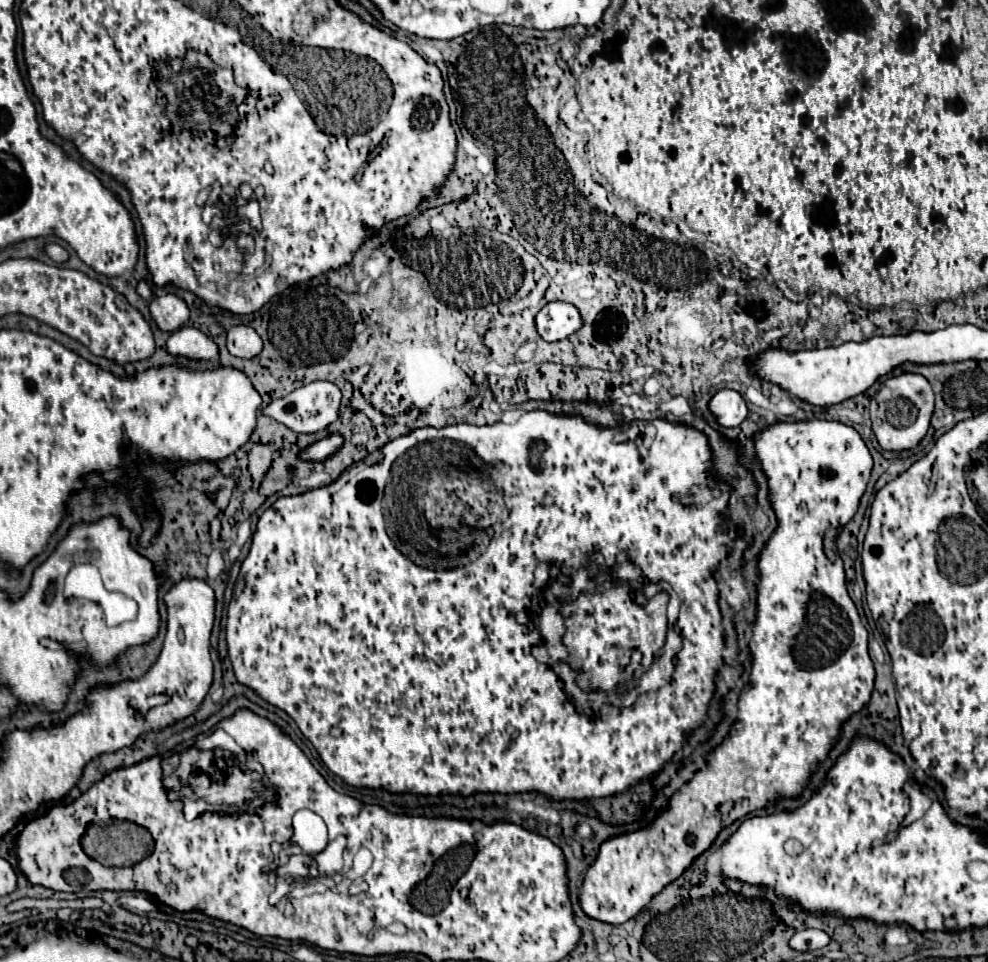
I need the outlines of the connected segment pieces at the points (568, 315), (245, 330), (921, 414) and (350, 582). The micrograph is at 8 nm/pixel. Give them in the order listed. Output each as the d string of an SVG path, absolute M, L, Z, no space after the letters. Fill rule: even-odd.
M553 301L539 311L539 315L535 317L535 325L545 341L561 341L579 331L583 327L583 319L575 305Z
M237 325L227 331L227 349L235 357L251 359L259 355L261 347L261 337L247 325Z
M901 373L889 377L871 397L869 413L871 413L873 433L883 449L887 451L911 449L925 437L929 429L929 419L933 413L933 389L929 381L917 373Z
M531 411L531 413L525 413L525 415L523 415L523 417L521 417L521 419L519 419L519 421L517 421L517 423L515 423L515 425L505 425L505 423L501 423L501 421L499 421L499 423L493 423L493 425L485 425L485 427L475 427L475 425L469 425L469 423L459 423L459 425L449 425L449 427L443 427L443 429L435 429L435 439L453 439L453 441L461 441L461 443L465 443L465 445L469 445L469 447L473 447L473 449L475 449L475 453L477 453L477 455L479 455L479 457L481 457L481 459L483 459L483 461L487 461L487 463L503 463L503 467L505 467L505 473L507 473L507 475L505 475L505 481L503 481L503 493L505 493L505 503L507 503L507 509L509 509L509 519L507 519L507 525L505 525L505 529L503 529L503 533L501 533L501 535L499 535L499 537L495 537L495 539L493 539L493 541L491 541L491 543L489 543L489 547L487 547L487 549L485 549L485 551L483 551L483 555L481 555L481 557L479 557L479 559L475 559L475 561L473 561L473 563L469 563L469 567L457 567L457 569L449 569L449 571L431 571L431 569L425 569L425 567L419 567L419 565L415 565L415 563L413 563L413 561L409 561L409 559L407 559L407 557L405 557L405 555L403 555L403 553L401 553L401 551L397 551L397 549L395 549L395 545L393 545L393 541L391 541L391 539L389 539L389 535L387 535L387 531L385 531L385 519L383 519L383 513L381 513L381 499L383 499L383 489L385 489L385 485L387 485L387 481L389 481L389 479L391 479L391 465L393 465L393 461L395 461L395 459L397 459L397 457L399 457L399 439L395 439L395 441L389 441L389 443L387 443L387 445L385 445L385 447L381 447L381 449L377 449L377 451L373 451L373 453L371 453L371 455L367 455L367 457L365 457L365 459L363 459L363 461L359 461L359 463L355 463L355 465L351 465L351 467L349 467L349 469L347 469L347 471L343 471L343 475L341 475L341 477L339 477L339 479L337 479L337 483L335 483L335 481L333 481L333 483L329 483L329 485L325 485L325 487L319 487L319 489L311 489L311 491L307 491L307 493L301 493L301 495L293 495L293 497L279 497L279 499L277 499L277 501L275 501L275 503L273 503L273 505L271 505L271 507L269 507L269 509L267 509L267 511L265 511L265 513L263 513L263 515L261 515L261 517L259 517L259 523L257 523L257 531L255 531L255 535L253 535L253 543L251 543L251 549L249 549L249 555L247 555L247 559L245 559L245 561L243 561L243 563L241 563L241 571L239 571L239 577L237 577L237 581L235 581L235 589L233 589L233 599L231 599L231 603L229 603L229 615L227 615L227 648L228 648L228 657L229 657L229 660L230 660L230 661L231 661L231 663L233 663L233 671L235 671L235 677L237 677L237 681L239 681L239 683L243 683L243 685L247 685L247 687L251 687L251 689L255 689L255 691L257 691L257 693L259 693L259 695L261 695L261 697L263 697L263 699L267 699L267 701L269 701L269 703L273 703L273 705L277 705L277 707L281 707L281 709L283 709L283 711L287 711L287 715L291 715L291 717L293 717L293 719L295 719L295 723L297 723L297 725L299 725L299 729L301 729L301 733L303 733L303 735L305 735L305 737L307 737L307 739L309 739L309 741L311 741L311 743L313 743L313 747L315 747L315 749L317 749L317 753L319 753L319 755L321 755L321 761L323 761L323 763L325 763L325 765L327 765L327 767L329 767L329 771L333 771L333 773L335 773L335 775L339 775L339 777L341 777L341 779L345 779L345 781L347 781L347 783L349 783L349 785L355 785L355 787L373 787L373 789L377 789L377 787L385 787L385 789L389 789L389 791L393 791L393 793L403 793L403 791L411 791L411 793L421 793L421 795L427 795L427 793L431 793L431 795L437 795L437 793L461 793L461 795L473 795L473 793L477 793L477 791L487 791L487 793L521 793L521 791L533 791L533 789L535 789L535 791L539 791L539 793L543 793L543 795L549 795L549 797L551 797L551 799L591 799L591 797L607 797L607 795L615 795L615 793L621 793L621 791L625 791L625 789L627 789L627 787L629 787L629 785L633 785L633 783L637 783L637 781L641 781L641 779L645 779L645 777L651 777L651 775L655 775L655 773L657 773L657 771L659 771L659 769L661 769L661 767L663 767L663 765L665 765L665 763L667 763L667 761L669 761L669 759L671 759L671 755L673 755L673 753L675 753L675 751L679 751L679 749L681 749L681 745L683 745L683 741L685 741L685 739L687 739L687 735L689 735L689 733L691 733L691 731L693 731L693 729L695 729L695 727L697 727L697 725L699 725L699 723L701 723L701 721L703 721L703 717L705 717L705 713L707 713L707 705L709 705L709 699L711 699L711 693L713 693L713 689L715 689L715 683L713 683L713 679L715 679L715 673L717 673L717 669L719 669L719 665L721 665L721 651L723 651L723 631L721 631L721 613L719 613L719 607L717 607L717 585L715 585L715 581L713 581L713 579L711 579L711 571L713 571L713 569L715 569L715 567L717 567L717 561L719 561L719 557L723 557L723 555L725 555L725 549L727 549L727 539L729 539L729 535L727 535L727 531L729 531L729 527L731 527L731 525L729 525L729 523L727 523L727 521L723 521L723 517L721 517L721 513L723 513L723 509L725 509L725 505L727 505L727 497L723 497L723 495L721 495L721 497L715 497L715 499L711 499L711 501L709 501L709 503L705 503L705 505L703 505L703 507L685 507L685 505L679 505L679 503L677 503L677 501L675 501L675 495L679 495L679 493L689 493L689 491L691 491L691 487L695 487L695 485L701 485L701 483L709 483L709 481L713 481L713 477L711 477L711 475L709 475L709 467L711 467L711 463L709 463L709 461L711 461L711 451L709 451L709 445L707 445L707 439L705 439L705 435L703 435L703 433L699 433L699 431L695 431L695 429L691 429L691 427L685 427L685 425L673 425L673 423L667 423L667 421L663 421L663 419L657 419L657 421L655 421L655 425L653 425L653 431L651 431L651 435L653 435L653 437L651 437L651 443L645 443L645 441L643 441L643 435L641 435L641 429L637 429L637 427L639 427L639 425L653 425L653 423L643 423L643 421L639 421L639 423L635 423L635 429L633 429L633 425L623 425L623 427L617 427L617 429L597 429L597 427L593 427L593 425L589 425L589 423L585 423L585 421L583 421L583 419L581 419L581 417L559 417L559 415L549 415L549 413L545 413L545 411ZM597 553L601 553L601 555L603 555L603 557L605 557L605 569L611 569L611 567L613 567L613 577L614 577L614 579L613 579L613 581L619 581L619 582L615 582L615 583L614 583L614 584L618 584L618 583L622 583L622 584L627 584L627 585L628 585L628 587L629 587L629 592L633 592L633 593L627 593L627 589L625 589L625 587L611 587L611 583L607 583L607 585L605 585L605 591L601 591L601 593L595 593L595 595L591 595L591 593L594 593L594 592L595 592L595 591L596 591L596 587L601 587L601 586L603 586L603 584L604 584L604 577L603 577L603 576L598 576L598 577L597 577L597 578L590 578L590 575L599 575L599 573L598 573L598 571L597 571L597 570L596 570L596 568L595 568L595 563L597 563L597 565L598 565L598 559L599 559L599 558L598 558L598 555L597 555ZM636 577L637 577L637 583L639 583L639 585L647 585L647 583L656 583L656 584L648 584L648 585L647 585L647 586L645 586L645 587L643 587L643 593L644 593L644 596L645 596L645 599L646 599L646 600L649 600L649 599L651 599L651 598L653 598L653 597L654 597L654 596L655 596L655 595L656 595L656 594L658 594L658 593L660 593L660 592L666 592L666 593L668 593L668 594L669 594L669 596L670 596L670 598L669 598L669 602L668 602L668 607L667 607L667 595L657 595L657 597L655 597L655 599L651 599L651 601L649 601L649 603L645 603L645 605L639 605L639 603L643 603L643 597L641 597L641 593L639 593L639 591L633 591L633 589L634 589L634 585L635 585L635 579L636 579ZM537 587L539 587L539 589L541 589L541 591L543 591L543 593L545 593L545 595L547 595L547 599L553 599L553 597L562 597L562 596L564 596L564 597L566 597L566 598L567 598L567 600L570 600L570 599L572 599L572 600L575 600L575 599L577 599L577 597L578 597L578 594L580 594L580 592L582 592L582 591L585 591L585 593L581 593L581 595L579 595L579 599L577 599L577 601L575 601L575 603L563 603L563 609L561 609L561 611L563 611L563 617L565 617L565 625L567 625L567 633L565 633L565 637L563 637L563 643L565 643L565 645L567 645L567 647L569 647L569 649L571 649L571 659L569 659L569 661L571 661L571 667L573 667L573 669L577 669L577 673L579 673L579 675L577 675L577 685L579 685L579 687L597 687L597 685L599 685L599 687L603 687L603 689L607 689L607 691L615 691L615 687L617 687L617 683L629 683L629 681L631 681L631 679L633 679L633 675L639 675L639 673L641 673L641 671L643 671L643 669L645 669L645 667L647 667L647 665L649 665L649 663L651 663L651 657L653 657L653 655L657 655L657 651L659 651L659 647L661 647L661 645L663 645L663 641L665 641L665 633L667 633L667 619L665 619L665 607L667 607L667 618L668 618L668 622L669 622L669 623L674 623L674 622L675 622L675 625L673 625L673 630L670 630L670 631L669 631L669 633L668 633L668 635L667 635L667 637L666 637L666 642L665 642L665 644L664 644L664 646L663 646L663 647L662 647L662 648L661 648L661 650L660 650L660 654L659 654L659 656L658 656L658 657L656 657L656 658L654 658L654 660L653 660L653 662L652 662L652 664L651 664L651 665L650 665L650 667L649 667L649 668L648 668L648 670L647 670L647 671L646 671L646 672L645 672L645 673L644 673L644 675L643 675L643 676L642 676L642 677L641 677L641 678L640 678L640 682L639 682L639 683L640 683L640 685L639 685L639 686L636 686L636 685L635 685L635 691L629 691L629 692L630 692L630 694L629 694L629 695L628 695L628 697L627 697L627 699L621 699L621 700L619 700L619 699L617 699L617 700L616 700L616 701L615 701L615 702L613 702L613 703L614 703L614 704L615 704L615 705L611 705L611 703L604 703L604 702L606 702L606 701L607 701L607 697L608 697L608 696L607 696L607 694L606 694L606 692L605 692L605 691L604 691L604 690L602 690L602 689L600 689L600 688L596 688L596 689L586 689L586 690L582 690L582 689L580 689L580 688L577 688L577 687L576 687L576 686L575 686L575 685L574 685L574 688L570 688L570 686L569 686L569 676L566 676L566 666L567 666L567 665L568 665L568 656L569 656L569 652L568 652L568 650L567 650L567 648L566 648L566 646L565 646L565 645L564 645L564 644L563 644L563 643L562 643L562 641L561 641L561 638L562 638L562 636L563 636L563 634L564 634L564 632L565 632L565 625L564 625L564 622L563 622L563 618L562 618L562 616L561 616L561 614L560 614L560 612L559 612L559 610L558 610L558 608L557 608L557 606L556 606L556 605L547 605L547 606L544 606L544 607L543 607L543 603L545 603L545 597L543 597L543 595L541 595L541 593L539 593L539 589L537 589Z

